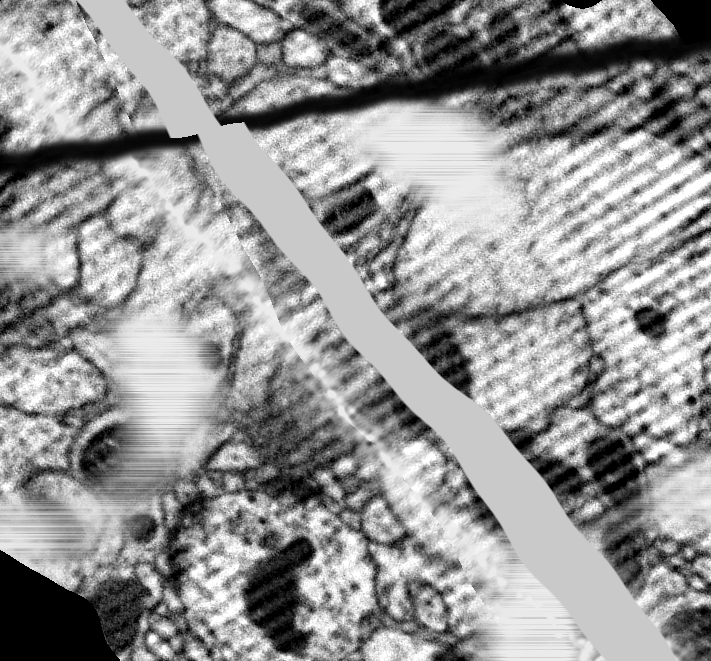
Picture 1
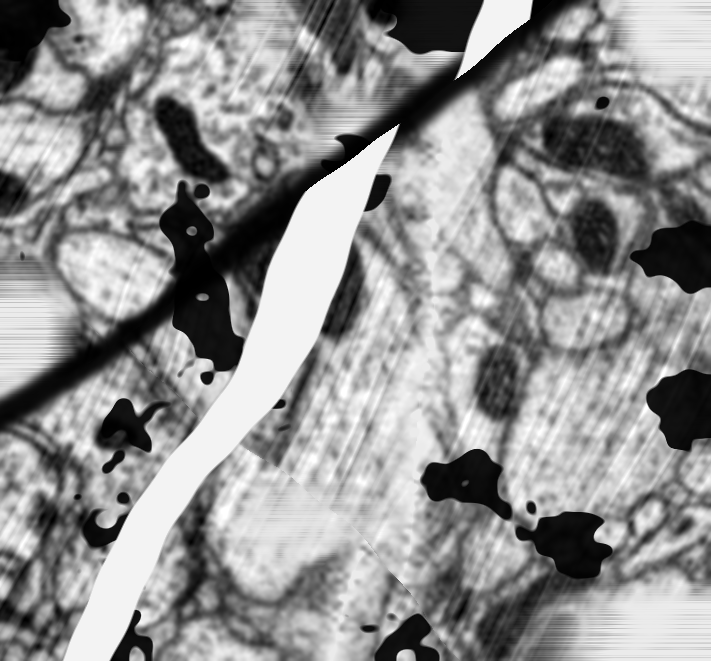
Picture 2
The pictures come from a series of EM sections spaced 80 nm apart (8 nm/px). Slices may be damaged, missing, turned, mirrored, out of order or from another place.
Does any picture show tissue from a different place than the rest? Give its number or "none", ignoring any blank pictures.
none

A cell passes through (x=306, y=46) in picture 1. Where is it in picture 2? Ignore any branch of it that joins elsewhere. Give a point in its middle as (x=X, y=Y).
(x=644, y=518)

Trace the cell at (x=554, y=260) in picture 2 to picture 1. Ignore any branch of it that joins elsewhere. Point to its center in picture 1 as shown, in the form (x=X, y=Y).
(x=135, y=211)

